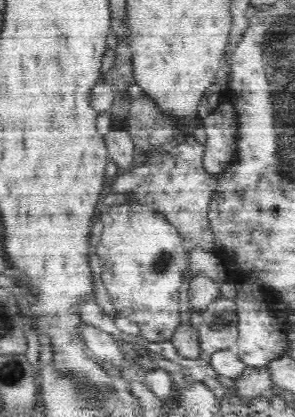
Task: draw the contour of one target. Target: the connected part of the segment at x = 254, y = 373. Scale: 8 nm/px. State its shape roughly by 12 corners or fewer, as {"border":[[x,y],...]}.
{"border":[[268,365],[248,366],[235,387],[239,399],[275,389]]}

